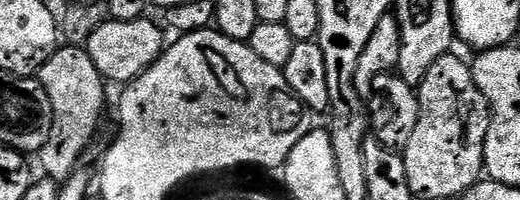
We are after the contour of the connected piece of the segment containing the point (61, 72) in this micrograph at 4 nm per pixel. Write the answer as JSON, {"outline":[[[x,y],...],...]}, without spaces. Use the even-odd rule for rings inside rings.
{"outline":[[[60,45],[38,72],[38,80],[49,96],[55,125],[49,132],[49,140],[37,152],[48,179],[62,184],[68,176],[80,169],[83,153],[91,146],[99,125],[103,122],[103,105],[107,102],[105,80],[97,72],[93,60],[81,46]]]}

